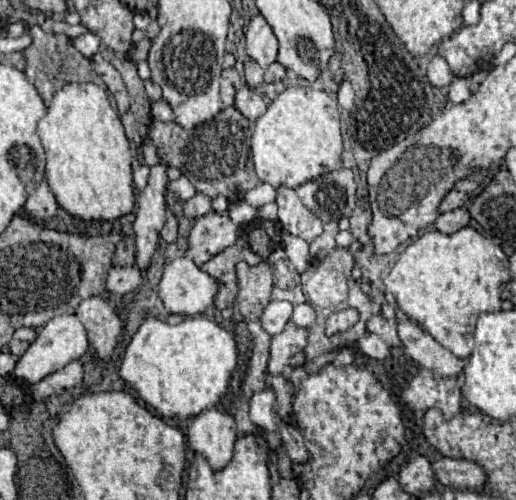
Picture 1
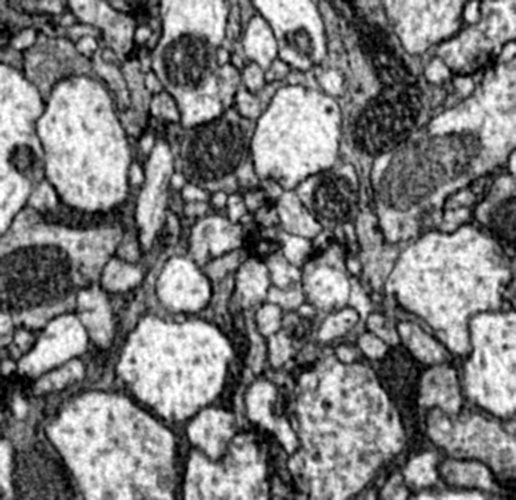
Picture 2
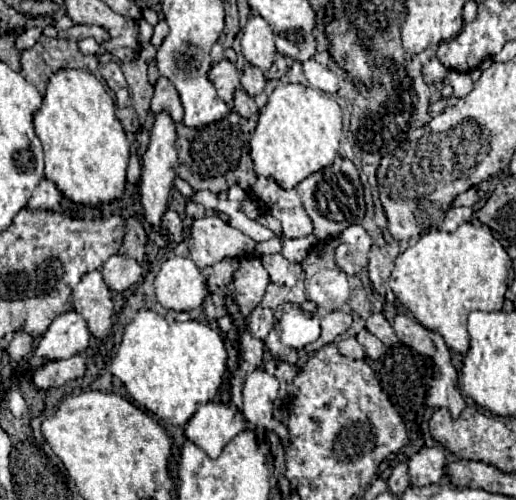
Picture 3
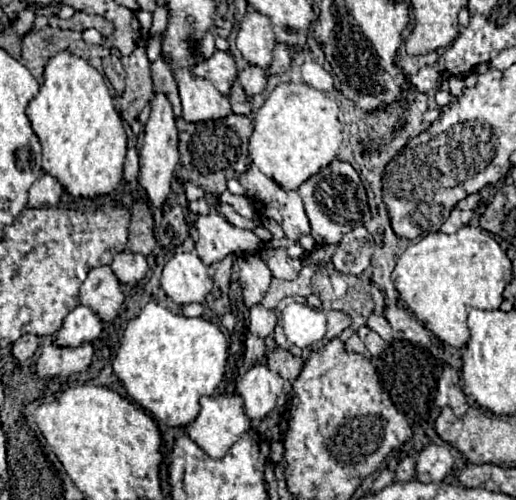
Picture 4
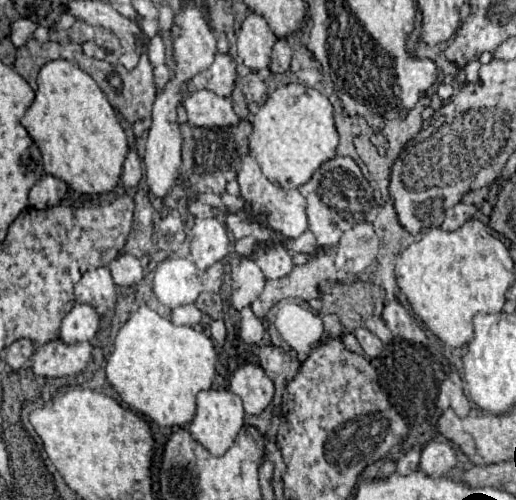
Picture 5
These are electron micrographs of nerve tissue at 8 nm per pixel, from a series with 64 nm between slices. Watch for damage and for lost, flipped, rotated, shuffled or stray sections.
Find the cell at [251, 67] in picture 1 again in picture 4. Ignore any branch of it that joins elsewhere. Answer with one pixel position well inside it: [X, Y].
[253, 80]

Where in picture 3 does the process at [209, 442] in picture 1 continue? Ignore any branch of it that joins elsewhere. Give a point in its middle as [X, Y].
[214, 425]

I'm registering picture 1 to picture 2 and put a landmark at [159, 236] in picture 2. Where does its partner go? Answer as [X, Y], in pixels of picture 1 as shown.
[159, 236]

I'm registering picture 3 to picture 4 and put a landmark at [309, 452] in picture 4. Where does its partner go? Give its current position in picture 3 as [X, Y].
[307, 453]

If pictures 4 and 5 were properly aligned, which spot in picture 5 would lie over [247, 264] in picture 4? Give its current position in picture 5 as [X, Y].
[242, 268]

